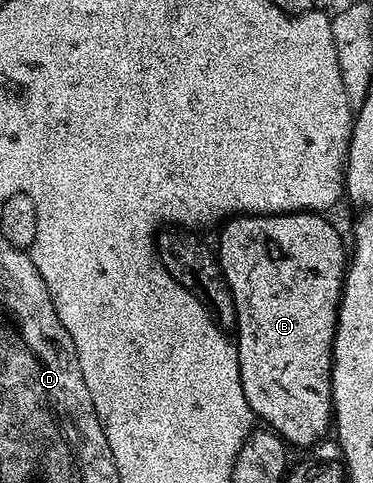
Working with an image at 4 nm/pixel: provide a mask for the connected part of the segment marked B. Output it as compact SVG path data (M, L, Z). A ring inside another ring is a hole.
M285 212L281 216L255 216L238 214L226 219L220 225L221 237L215 243L215 255L225 282L233 295L233 305L237 311L235 325L235 343L239 358L239 374L243 382L243 394L251 406L254 417L258 421L266 420L282 441L293 444L313 444L325 431L330 431L333 418L333 391L329 375L333 373L333 336L337 333L337 308L341 305L341 287L345 285L345 270L347 267L347 244L341 241L339 233L333 229L333 224L324 215L316 212Z

